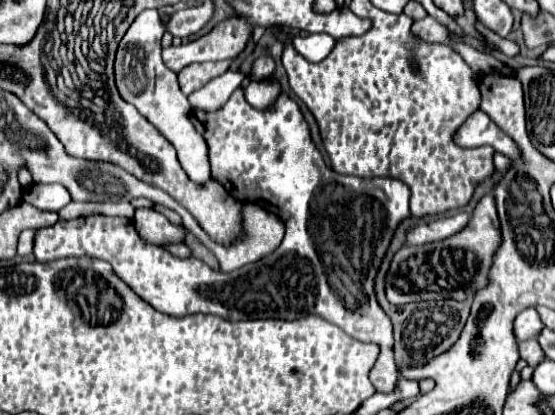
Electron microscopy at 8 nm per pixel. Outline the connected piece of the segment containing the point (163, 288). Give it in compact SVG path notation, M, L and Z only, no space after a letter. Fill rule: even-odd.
M237 88L230 100L216 112L190 112L190 120L196 130L204 136L210 150L212 178L218 180L236 200L256 202L262 208L278 208L278 216L286 224L284 242L266 258L246 264L244 268L224 274L210 270L198 258L176 258L168 250L140 240L130 218L110 218L110 216L86 216L66 222L56 222L54 226L40 228L34 234L34 256L36 262L52 262L58 258L78 258L90 256L112 264L118 278L122 278L140 298L152 304L156 310L172 316L186 314L216 314L226 320L254 320L254 318L282 318L298 320L308 314L318 314L324 320L342 328L348 336L360 342L374 342L380 346L380 356L376 366L370 370L370 380L376 392L390 394L396 388L398 372L394 366L394 340L392 322L376 300L374 278L382 264L382 258L394 238L398 224L410 216L408 200L410 190L404 182L394 178L358 178L344 176L326 166L322 154L316 150L310 138L308 124L294 100L280 94L270 110L256 110L244 98L243 88ZM320 254L330 254L330 284L328 268Z

